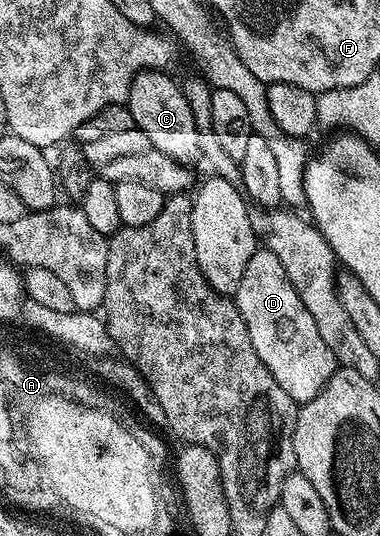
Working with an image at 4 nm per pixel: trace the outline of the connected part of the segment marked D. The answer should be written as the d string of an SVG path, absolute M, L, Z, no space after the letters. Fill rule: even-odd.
M256 249L253 257L249 257L249 265L245 265L245 273L241 273L241 285L237 285L233 298L245 321L245 329L249 329L249 341L253 341L257 357L273 373L277 385L299 405L317 397L329 377L333 377L337 364L276 254Z

